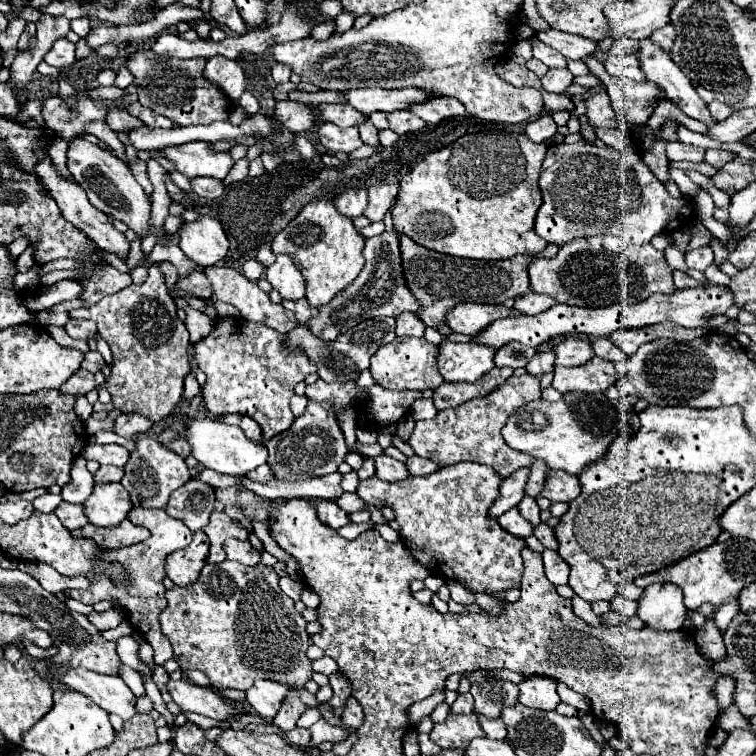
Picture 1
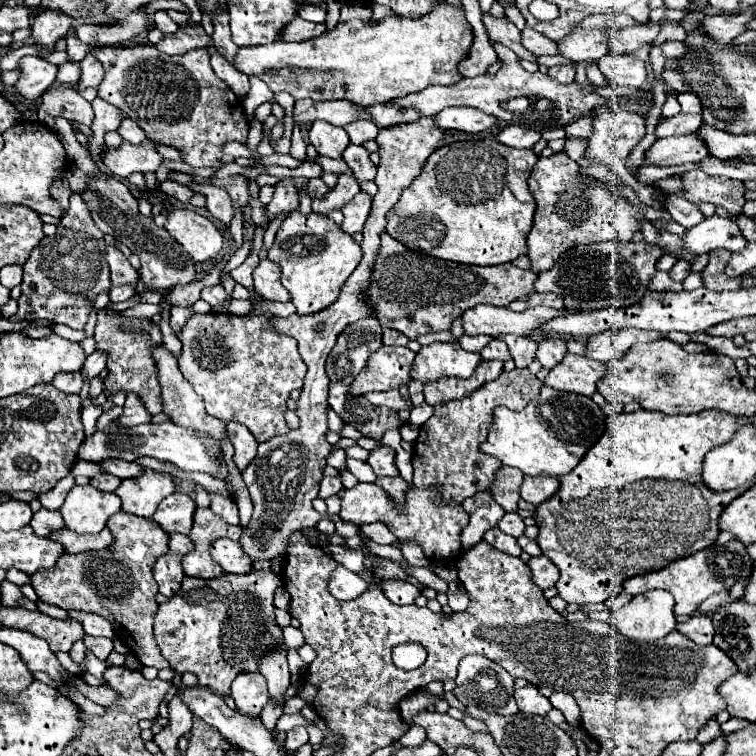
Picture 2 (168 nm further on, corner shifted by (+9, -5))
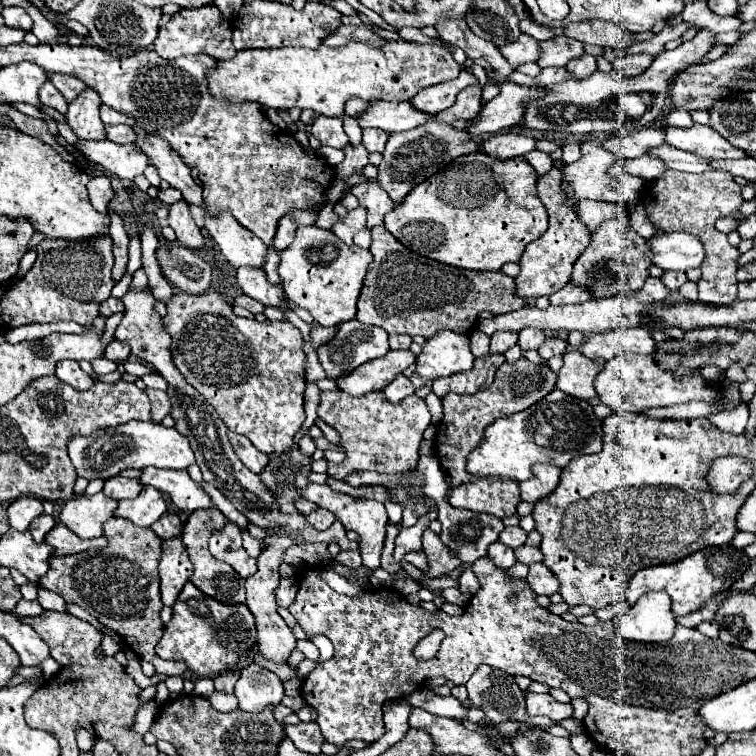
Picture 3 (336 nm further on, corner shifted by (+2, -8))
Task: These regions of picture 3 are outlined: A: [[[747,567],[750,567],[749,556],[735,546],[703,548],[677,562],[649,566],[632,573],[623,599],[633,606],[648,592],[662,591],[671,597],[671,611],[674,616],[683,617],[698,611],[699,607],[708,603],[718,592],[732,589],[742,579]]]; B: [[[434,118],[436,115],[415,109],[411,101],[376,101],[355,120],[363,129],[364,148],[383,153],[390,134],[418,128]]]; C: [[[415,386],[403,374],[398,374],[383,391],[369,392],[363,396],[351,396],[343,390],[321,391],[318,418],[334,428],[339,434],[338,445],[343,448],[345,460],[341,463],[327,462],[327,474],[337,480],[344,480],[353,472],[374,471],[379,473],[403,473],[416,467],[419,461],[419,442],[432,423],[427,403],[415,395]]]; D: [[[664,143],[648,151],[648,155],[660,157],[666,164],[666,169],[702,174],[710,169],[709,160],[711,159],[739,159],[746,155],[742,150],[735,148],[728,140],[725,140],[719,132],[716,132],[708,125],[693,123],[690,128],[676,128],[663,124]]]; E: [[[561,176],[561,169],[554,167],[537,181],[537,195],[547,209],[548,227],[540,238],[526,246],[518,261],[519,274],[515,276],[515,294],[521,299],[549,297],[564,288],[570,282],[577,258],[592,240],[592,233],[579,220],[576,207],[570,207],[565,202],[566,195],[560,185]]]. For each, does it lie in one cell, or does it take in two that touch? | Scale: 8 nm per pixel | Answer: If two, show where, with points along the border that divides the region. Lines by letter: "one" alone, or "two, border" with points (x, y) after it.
A: one
B: two, border (363, 129), (365, 127), (375, 127), (389, 134)
C: two, border (383, 391), (383, 394), (392, 403), (396, 403), (407, 395), (414, 393)
D: two, border (664, 143), (690, 151), (708, 161)
E: one

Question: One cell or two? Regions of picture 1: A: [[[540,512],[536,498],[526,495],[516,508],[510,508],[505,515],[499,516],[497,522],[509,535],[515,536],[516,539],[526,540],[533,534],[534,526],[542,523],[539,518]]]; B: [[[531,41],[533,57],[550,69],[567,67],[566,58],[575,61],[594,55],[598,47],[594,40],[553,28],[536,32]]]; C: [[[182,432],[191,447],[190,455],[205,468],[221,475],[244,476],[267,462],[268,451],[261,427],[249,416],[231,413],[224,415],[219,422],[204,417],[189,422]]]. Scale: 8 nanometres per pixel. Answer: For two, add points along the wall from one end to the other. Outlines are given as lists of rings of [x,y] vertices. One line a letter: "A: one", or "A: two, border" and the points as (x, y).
A: two, border (517, 507), (518, 513), (533, 526)
B: two, border (534, 38), (540, 39), (553, 47), (565, 58)
C: two, border (222, 420), (236, 425), (254, 442), (263, 441)

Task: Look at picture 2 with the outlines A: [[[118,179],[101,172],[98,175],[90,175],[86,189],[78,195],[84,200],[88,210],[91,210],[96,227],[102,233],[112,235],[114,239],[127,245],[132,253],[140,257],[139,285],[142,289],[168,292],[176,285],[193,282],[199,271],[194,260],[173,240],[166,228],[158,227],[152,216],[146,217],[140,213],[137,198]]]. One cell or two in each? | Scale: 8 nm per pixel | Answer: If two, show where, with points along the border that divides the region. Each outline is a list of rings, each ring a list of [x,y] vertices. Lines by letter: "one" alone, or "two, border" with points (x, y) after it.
A: one

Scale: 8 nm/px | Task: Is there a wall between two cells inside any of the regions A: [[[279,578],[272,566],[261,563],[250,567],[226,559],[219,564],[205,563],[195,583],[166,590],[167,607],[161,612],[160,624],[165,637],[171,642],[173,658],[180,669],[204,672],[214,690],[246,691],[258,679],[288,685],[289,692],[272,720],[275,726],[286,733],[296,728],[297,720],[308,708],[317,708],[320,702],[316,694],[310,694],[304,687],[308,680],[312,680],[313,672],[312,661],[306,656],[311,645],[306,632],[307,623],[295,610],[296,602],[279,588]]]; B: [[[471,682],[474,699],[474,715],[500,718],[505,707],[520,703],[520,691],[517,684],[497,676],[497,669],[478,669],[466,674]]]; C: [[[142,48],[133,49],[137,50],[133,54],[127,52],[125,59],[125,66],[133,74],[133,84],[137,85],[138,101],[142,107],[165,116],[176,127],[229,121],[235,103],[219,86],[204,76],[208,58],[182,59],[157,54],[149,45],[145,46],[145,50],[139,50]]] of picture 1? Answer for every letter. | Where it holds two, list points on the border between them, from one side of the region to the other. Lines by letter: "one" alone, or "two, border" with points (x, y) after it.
A: two, border (288, 685), (292, 684), (297, 689), (300, 699), (308, 707)
B: one
C: one

